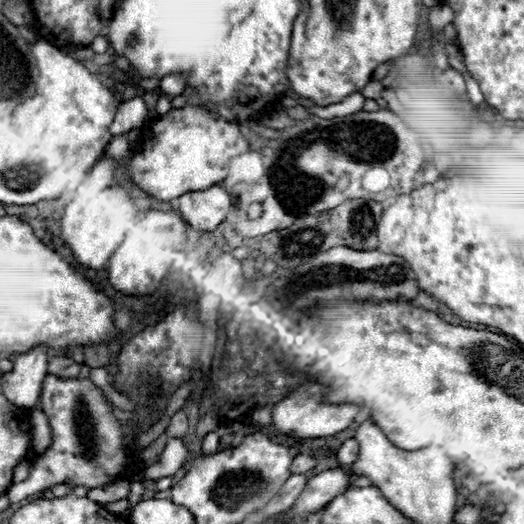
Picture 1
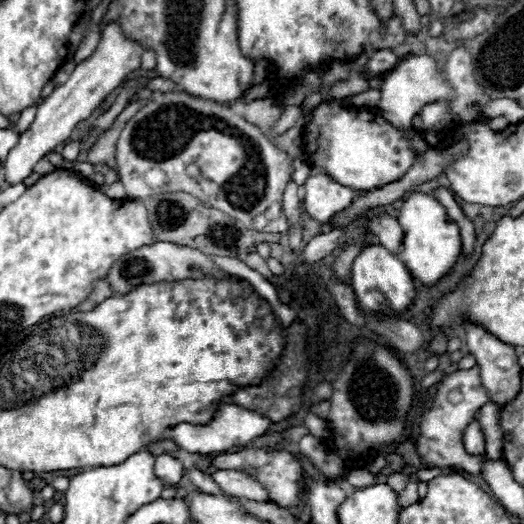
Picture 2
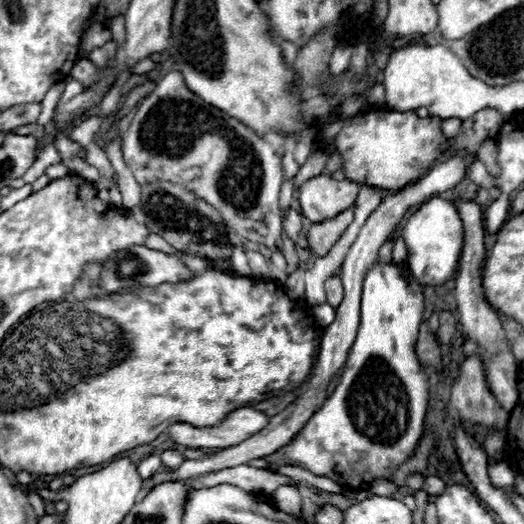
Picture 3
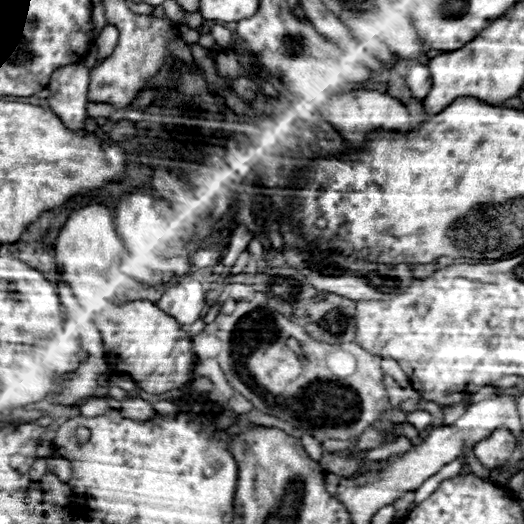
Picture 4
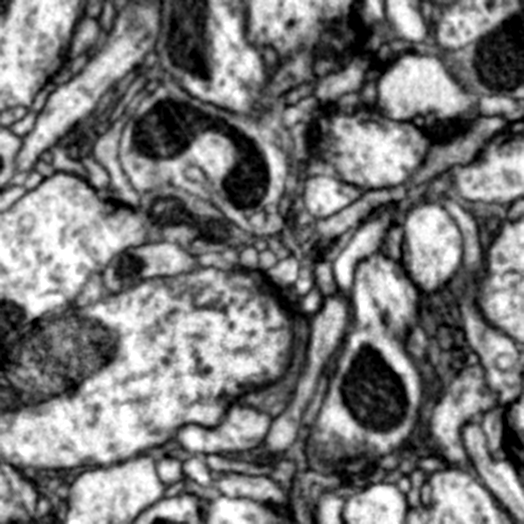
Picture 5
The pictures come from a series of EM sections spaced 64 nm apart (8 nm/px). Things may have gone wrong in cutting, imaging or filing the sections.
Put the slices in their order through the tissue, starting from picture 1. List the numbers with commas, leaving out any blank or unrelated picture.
1, 4, 2, 5, 3

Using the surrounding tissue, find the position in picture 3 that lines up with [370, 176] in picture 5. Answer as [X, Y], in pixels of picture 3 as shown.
[369, 172]

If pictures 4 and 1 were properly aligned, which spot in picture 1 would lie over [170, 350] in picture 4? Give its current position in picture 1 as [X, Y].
[203, 153]

